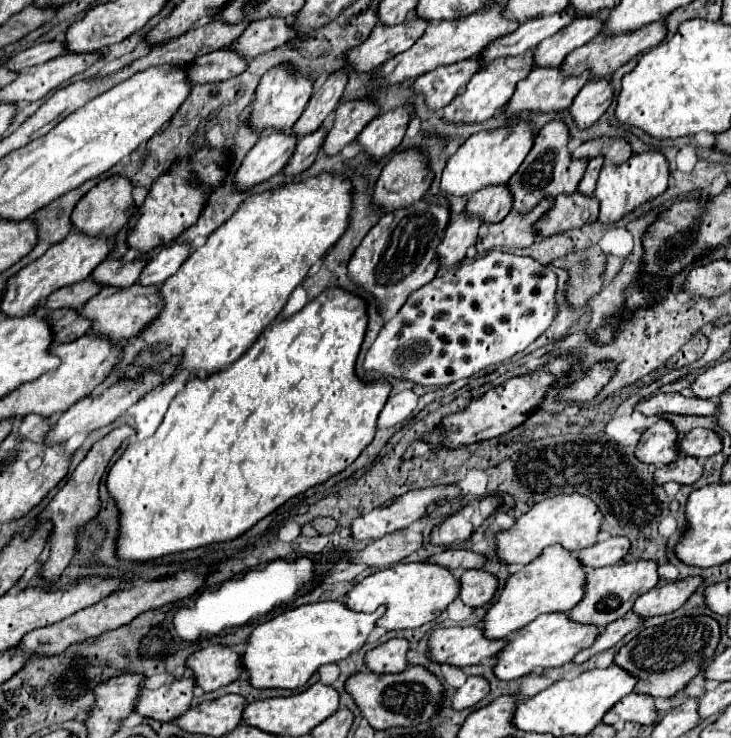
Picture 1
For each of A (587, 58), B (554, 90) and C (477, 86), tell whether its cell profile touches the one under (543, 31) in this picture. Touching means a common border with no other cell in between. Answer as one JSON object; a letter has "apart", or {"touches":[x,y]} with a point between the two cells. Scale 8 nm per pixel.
{"A":"apart","B":"apart","C":{"touches":[508,55]}}

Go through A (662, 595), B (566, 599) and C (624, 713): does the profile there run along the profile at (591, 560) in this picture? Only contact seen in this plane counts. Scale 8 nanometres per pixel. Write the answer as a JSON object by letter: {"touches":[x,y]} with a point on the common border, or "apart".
{"A":"apart","B":{"touches":[579,560]},"C":"apart"}

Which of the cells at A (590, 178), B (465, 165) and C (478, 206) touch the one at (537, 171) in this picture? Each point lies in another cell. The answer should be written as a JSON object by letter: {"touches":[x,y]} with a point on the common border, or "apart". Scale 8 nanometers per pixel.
{"A":{"touches":[583,174]},"B":{"touches":[524,159]},"C":{"touches":[512,195]}}

